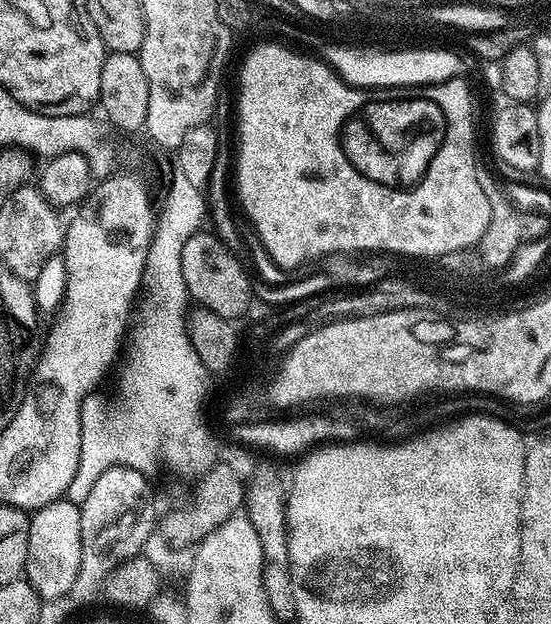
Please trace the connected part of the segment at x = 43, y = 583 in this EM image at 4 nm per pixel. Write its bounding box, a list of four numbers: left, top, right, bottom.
[26,497,81,595]

